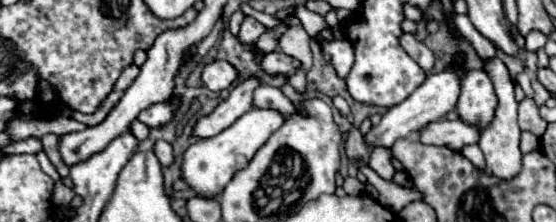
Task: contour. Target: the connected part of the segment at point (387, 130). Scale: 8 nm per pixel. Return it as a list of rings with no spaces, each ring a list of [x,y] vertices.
[[[457,53],[449,67],[445,67],[441,73],[429,75],[429,77],[423,81],[423,85],[415,89],[415,93],[413,93],[411,97],[407,97],[403,103],[391,107],[391,109],[383,115],[381,123],[379,123],[377,127],[371,127],[369,135],[365,137],[365,143],[391,147],[391,145],[393,145],[397,139],[401,139],[401,137],[415,141],[419,129],[423,129],[427,123],[433,123],[433,121],[445,117],[449,111],[453,111],[455,105],[457,105],[457,99],[459,99],[461,81],[463,81],[463,77],[465,77],[465,73],[467,73],[467,69],[465,69],[463,63],[465,63],[465,53]]]

